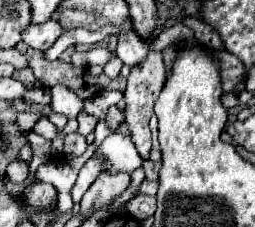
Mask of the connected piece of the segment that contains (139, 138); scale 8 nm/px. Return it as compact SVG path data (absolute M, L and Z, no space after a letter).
M150 51L150 55L146 57L146 63L140 63L138 67L132 67L130 75L128 75L128 85L124 91L126 97L126 125L130 129L130 139L138 151L138 155L148 161L150 159L150 147L152 147L152 139L150 139L150 127L148 121L152 117L152 107L158 99L158 93L162 91L162 85L166 81L166 69L164 69L164 59L162 59L162 51Z

